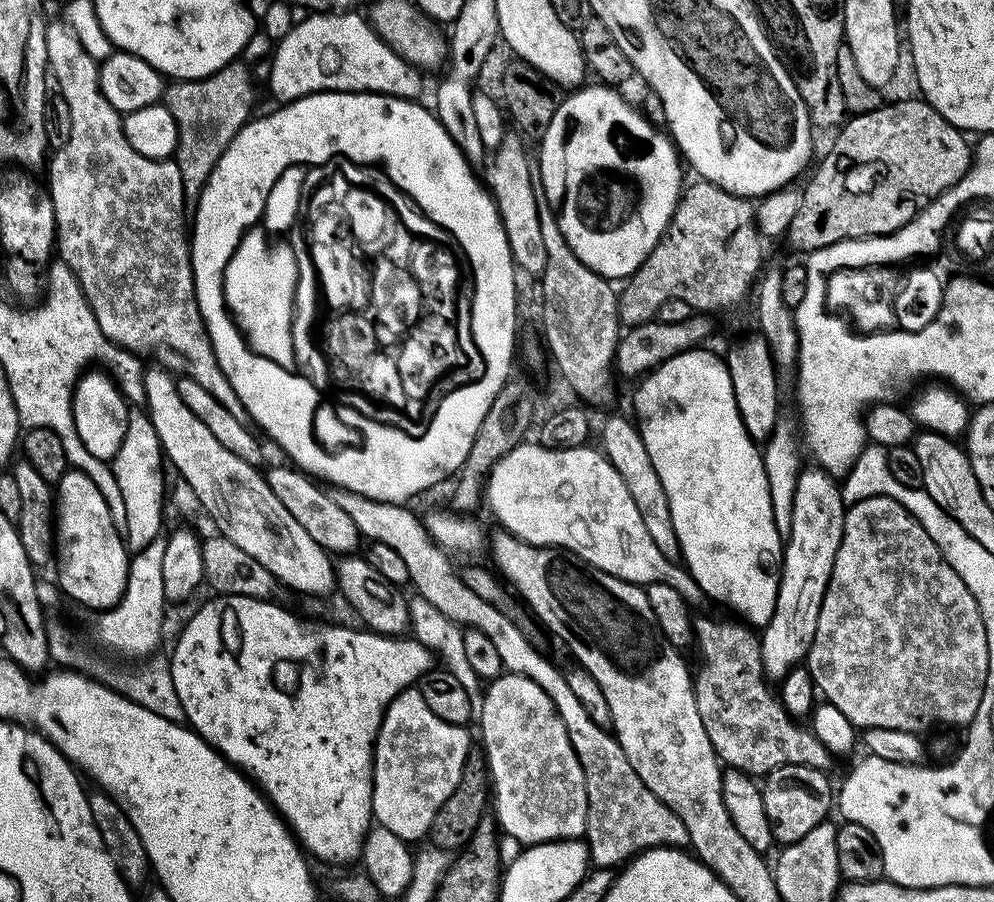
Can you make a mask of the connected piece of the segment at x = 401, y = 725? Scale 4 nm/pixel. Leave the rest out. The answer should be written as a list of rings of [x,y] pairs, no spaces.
[[[419,687],[404,688],[392,699],[384,710],[376,746],[372,749],[372,815],[379,827],[394,830],[394,834],[406,842],[420,840],[423,836],[425,839],[431,833],[442,802],[454,794],[454,786],[458,786],[458,778],[462,778],[462,766],[470,747],[468,730],[438,718],[438,714],[426,706],[426,698],[422,698]]]

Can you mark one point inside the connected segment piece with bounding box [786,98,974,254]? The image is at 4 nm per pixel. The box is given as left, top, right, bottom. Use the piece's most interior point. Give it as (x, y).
(906, 151)

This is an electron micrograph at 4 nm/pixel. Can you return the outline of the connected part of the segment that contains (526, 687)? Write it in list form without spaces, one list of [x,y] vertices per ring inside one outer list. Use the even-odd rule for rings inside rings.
[[[501,673],[487,688],[478,708],[478,720],[480,716],[482,748],[488,761],[492,804],[496,806],[494,814],[499,827],[503,833],[516,836],[524,846],[583,837],[588,817],[585,774],[553,700],[532,679],[516,673]]]

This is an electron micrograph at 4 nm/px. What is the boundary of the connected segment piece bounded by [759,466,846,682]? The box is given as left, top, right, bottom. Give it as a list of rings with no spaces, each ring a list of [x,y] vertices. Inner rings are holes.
[[[820,466],[805,467],[799,473],[794,486],[792,515],[786,524],[786,543],[782,548],[780,585],[774,606],[774,618],[759,633],[760,653],[764,659],[765,675],[779,682],[789,669],[797,667],[807,657],[814,642],[814,630],[818,630],[818,614],[822,610],[822,598],[834,570],[838,546],[842,542],[843,522],[846,505],[841,496],[841,485]]]

